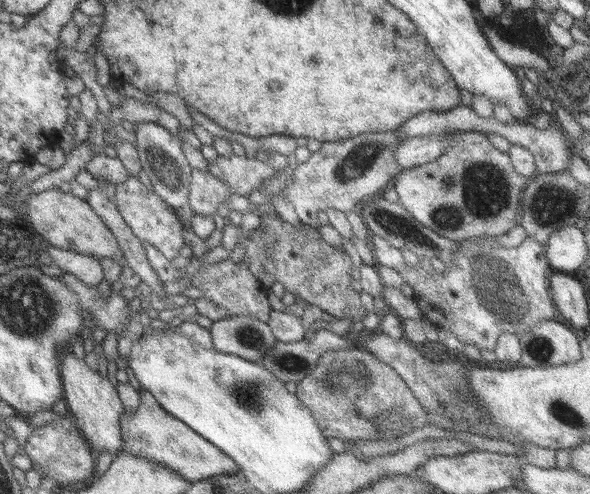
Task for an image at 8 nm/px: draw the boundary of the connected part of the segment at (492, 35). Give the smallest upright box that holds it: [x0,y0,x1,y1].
[479,24,549,75]

